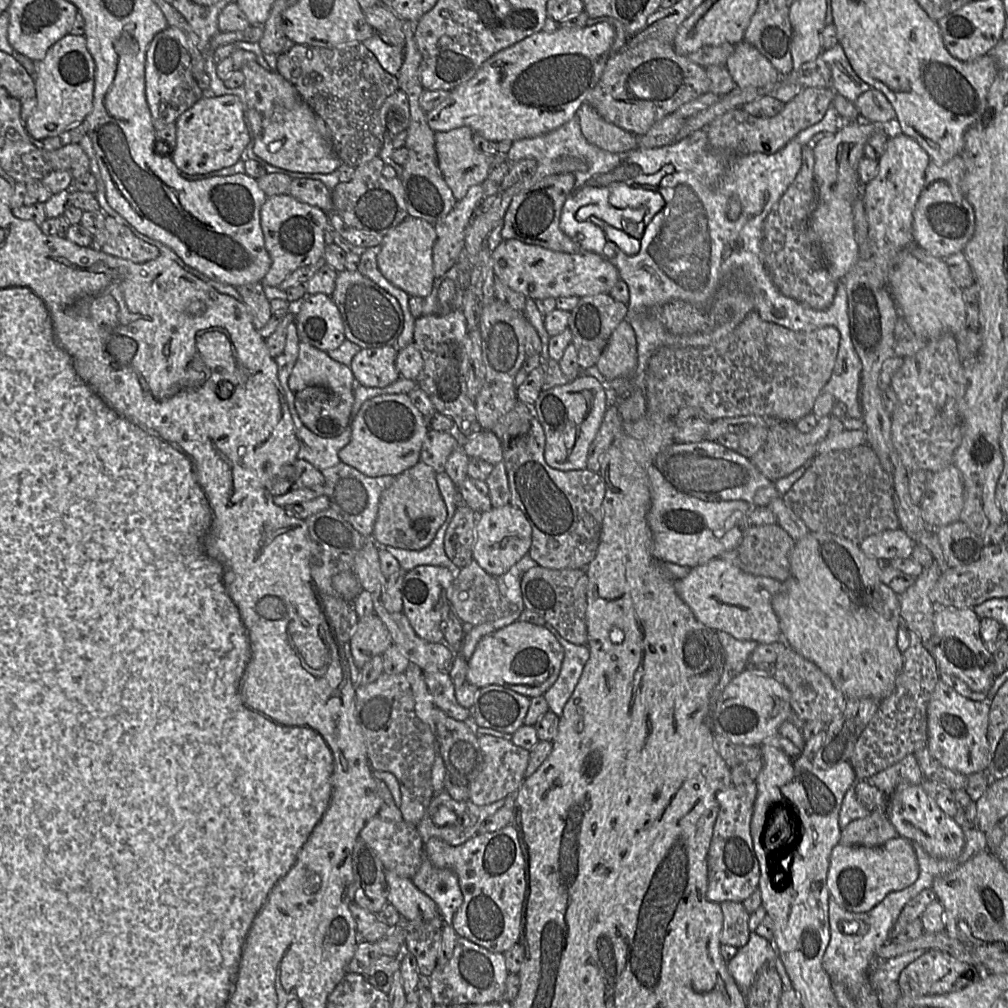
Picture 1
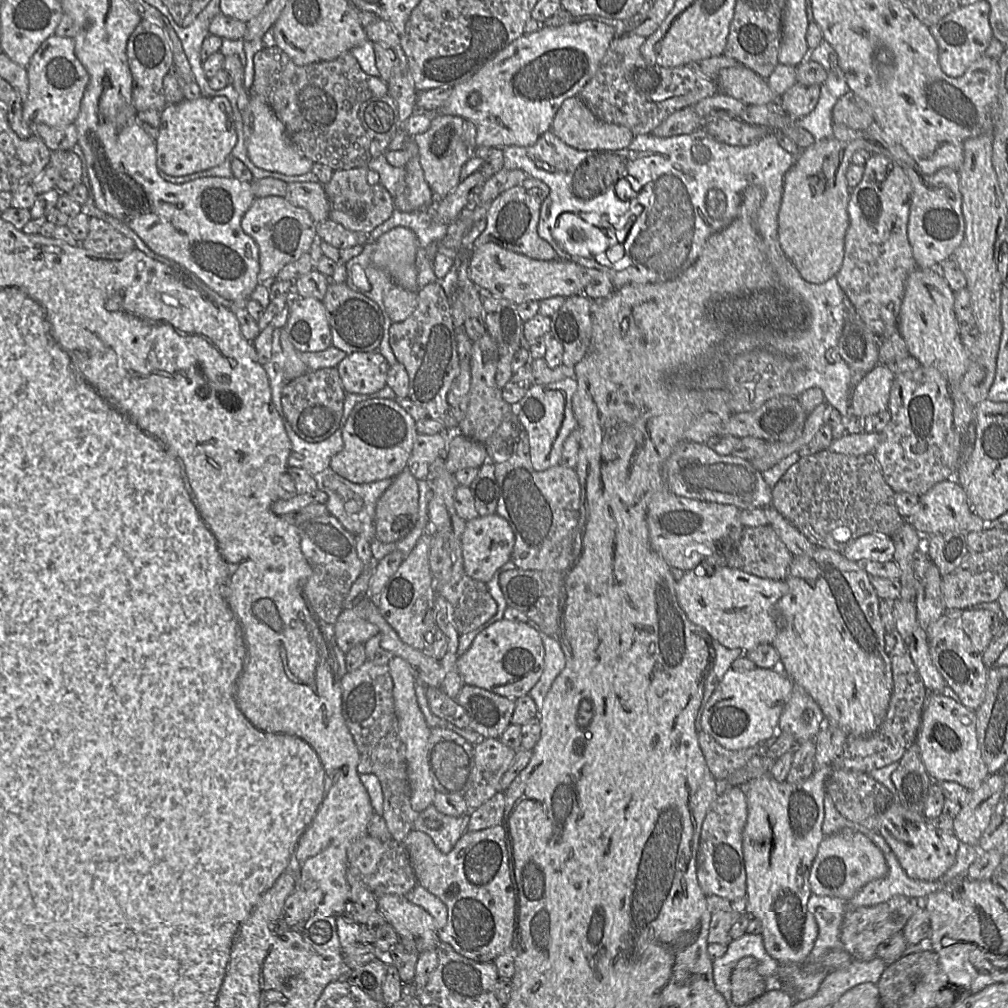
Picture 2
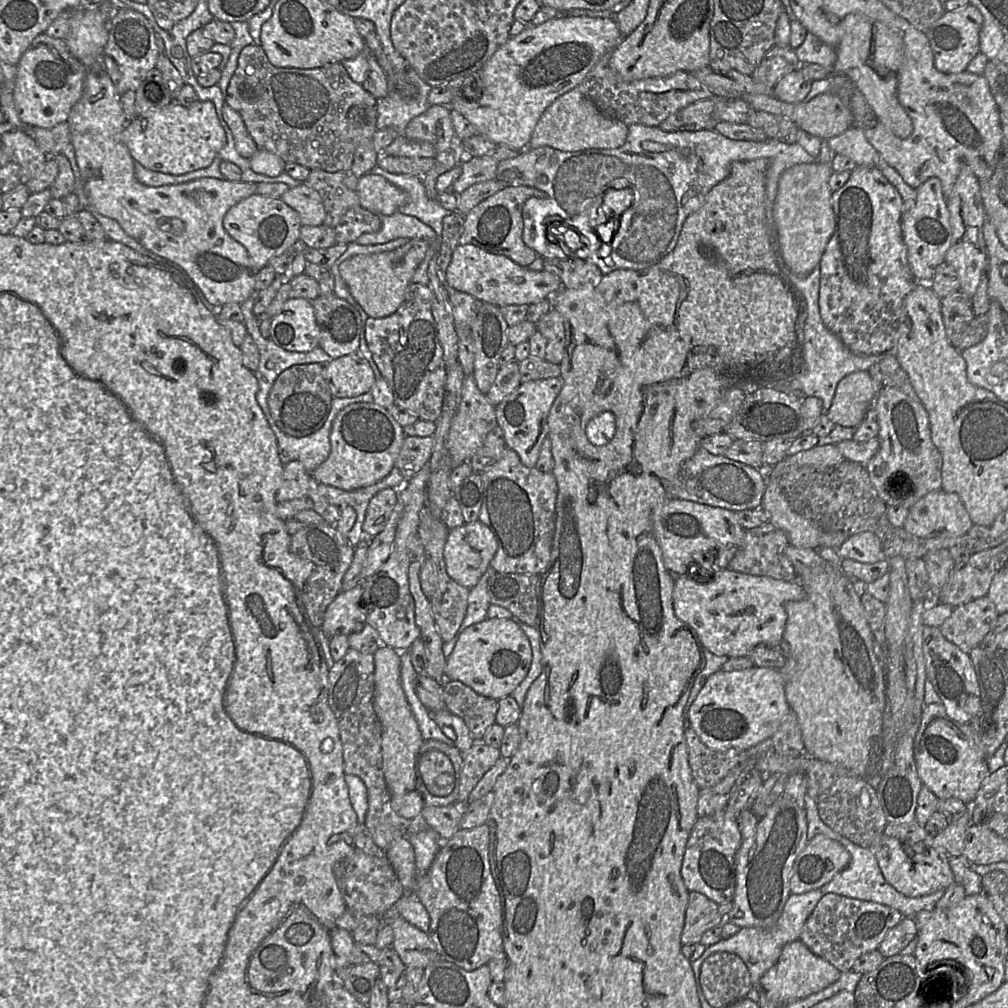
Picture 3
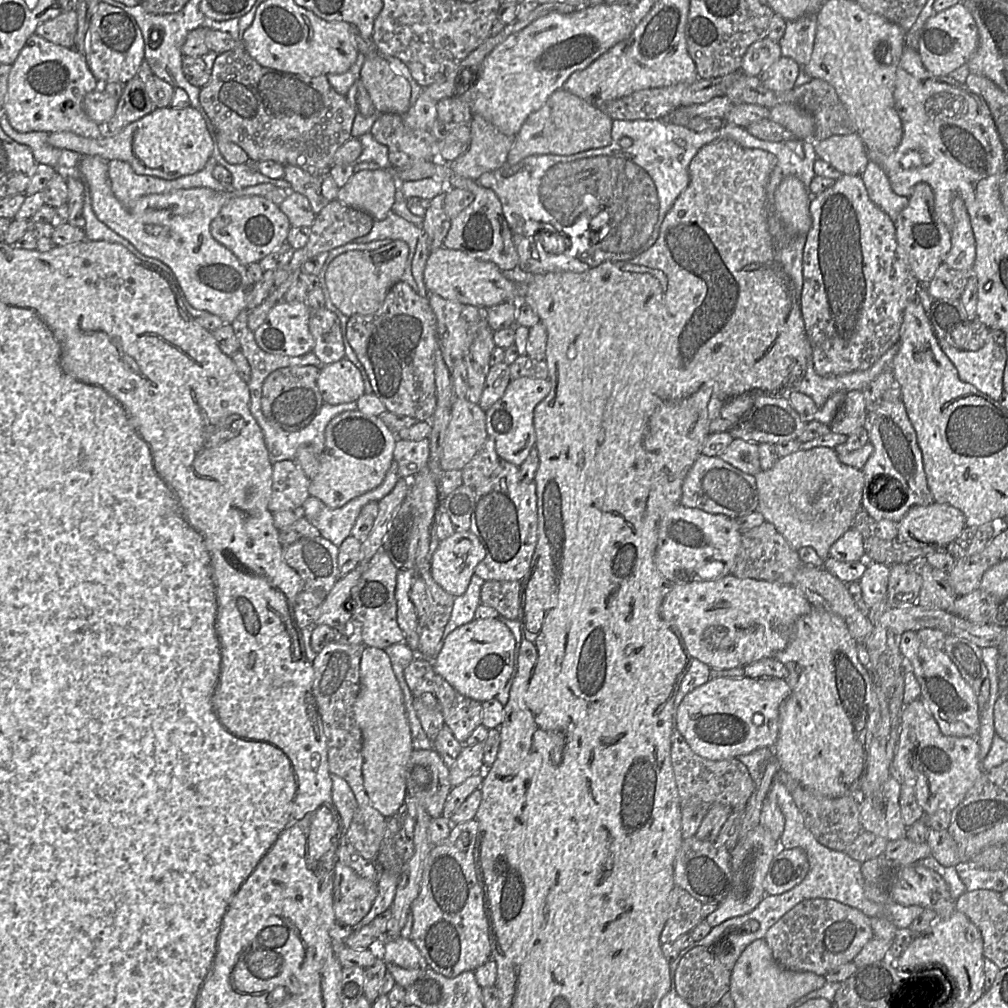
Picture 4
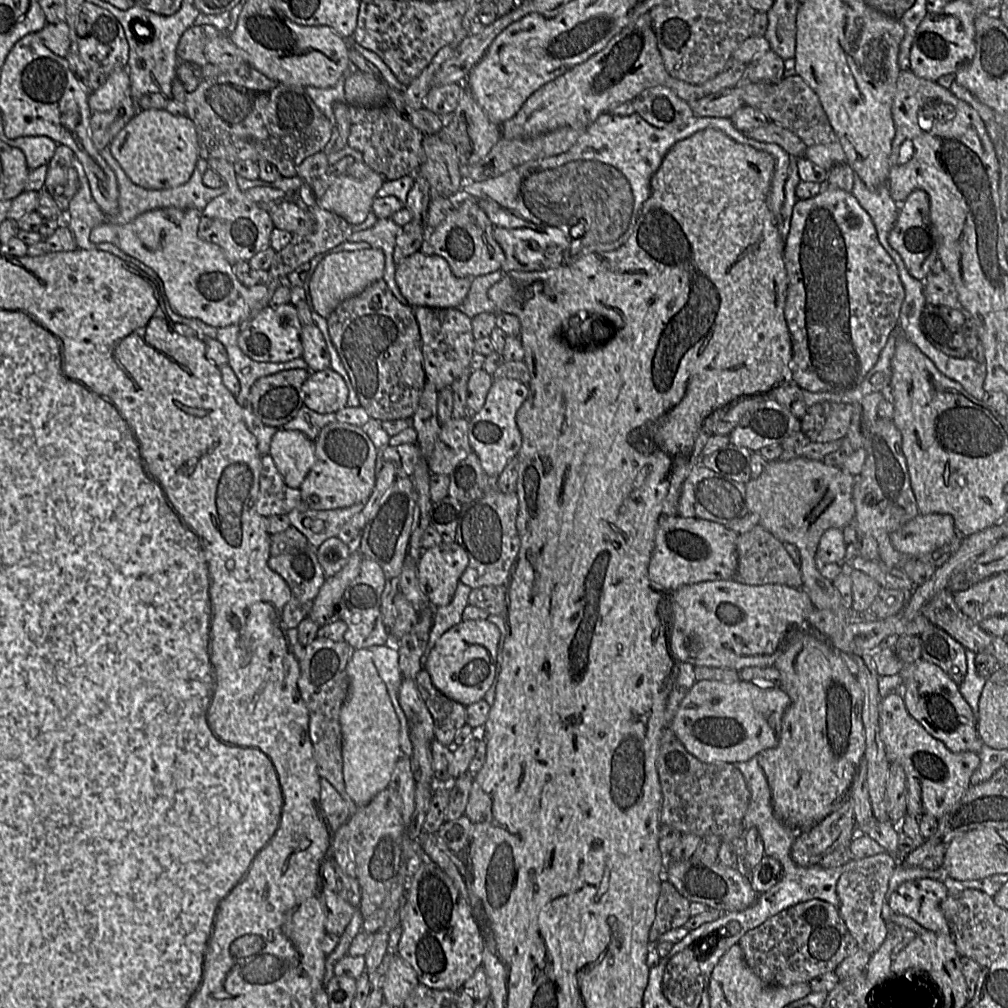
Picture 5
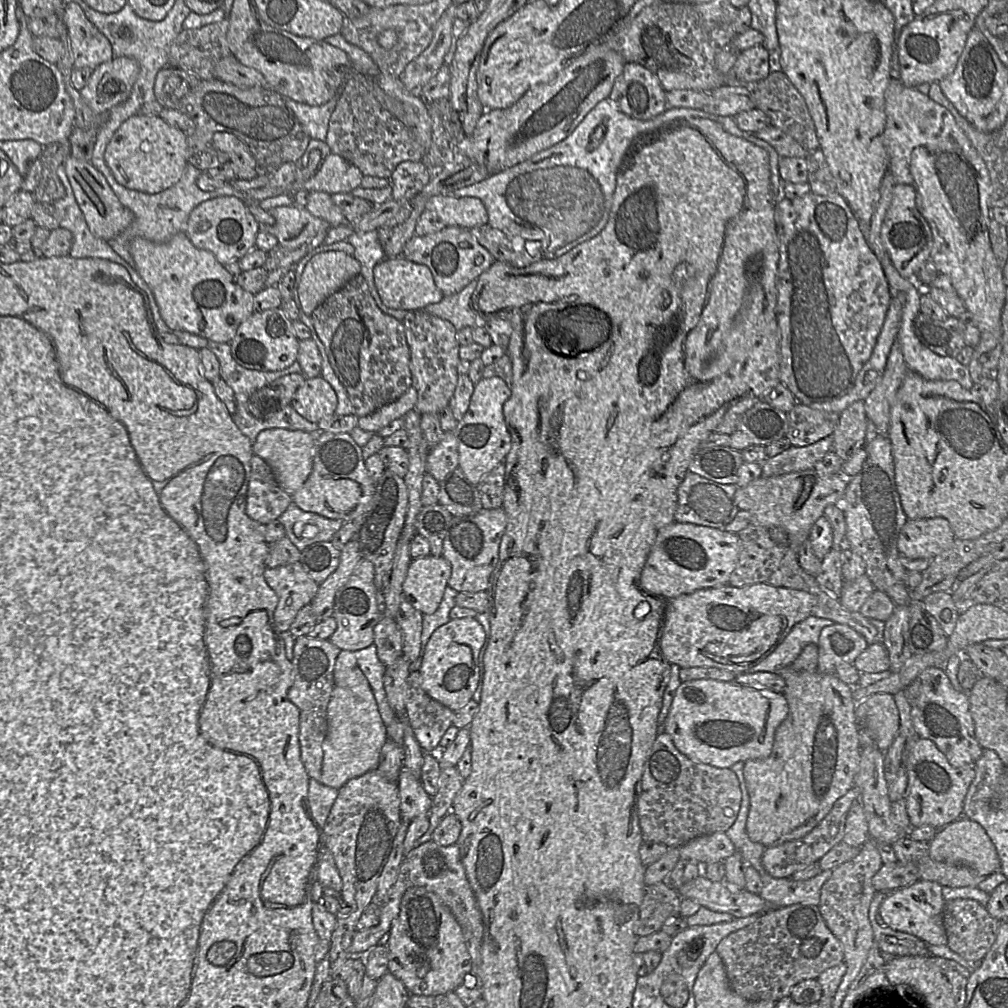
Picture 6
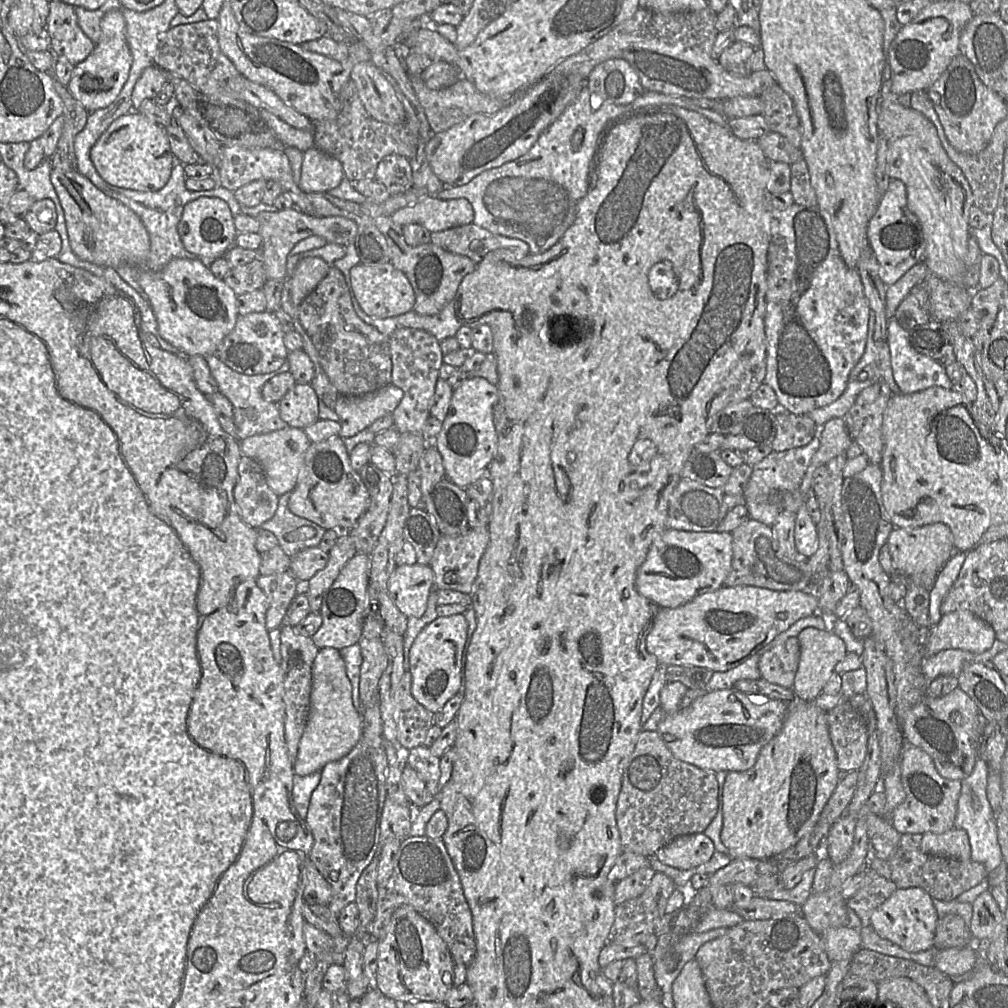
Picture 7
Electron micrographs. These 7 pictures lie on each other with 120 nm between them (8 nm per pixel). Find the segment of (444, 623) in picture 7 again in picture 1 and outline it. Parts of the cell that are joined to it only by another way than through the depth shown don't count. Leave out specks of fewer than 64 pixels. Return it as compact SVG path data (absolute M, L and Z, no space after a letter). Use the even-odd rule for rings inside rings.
M515 621L484 635L467 661L466 679L478 688L500 685L529 698L544 695L556 682L564 650L545 626Z

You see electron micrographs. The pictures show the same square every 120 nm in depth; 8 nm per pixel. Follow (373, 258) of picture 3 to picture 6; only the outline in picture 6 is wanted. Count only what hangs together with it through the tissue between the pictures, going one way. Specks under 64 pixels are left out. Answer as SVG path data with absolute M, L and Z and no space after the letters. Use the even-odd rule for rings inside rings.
M336 251L318 253L305 265L292 298L297 303L300 312L310 316L326 298L359 275L360 270L359 261L352 255Z

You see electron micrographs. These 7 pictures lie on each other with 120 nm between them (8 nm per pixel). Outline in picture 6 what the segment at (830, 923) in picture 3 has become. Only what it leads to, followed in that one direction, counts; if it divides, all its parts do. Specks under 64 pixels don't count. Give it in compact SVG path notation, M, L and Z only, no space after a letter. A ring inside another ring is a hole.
M795 904L778 909L769 910L763 913L754 923L740 930L737 930L723 938L717 945L715 952L719 954L724 963L731 989L736 994L749 1001L770 1000L776 1002L788 996L794 985L804 980L816 979L822 972L824 972L828 968L831 968L843 962L844 958L843 946L826 925L826 922L824 921L818 906L808 904Z

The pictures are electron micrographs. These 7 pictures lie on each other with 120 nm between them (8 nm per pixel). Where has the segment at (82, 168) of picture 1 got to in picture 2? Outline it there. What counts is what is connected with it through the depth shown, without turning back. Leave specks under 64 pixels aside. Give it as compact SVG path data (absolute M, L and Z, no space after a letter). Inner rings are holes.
M72 150L51 151L49 166L54 167L58 171L55 188L61 194L69 193L76 184L81 182L81 159Z

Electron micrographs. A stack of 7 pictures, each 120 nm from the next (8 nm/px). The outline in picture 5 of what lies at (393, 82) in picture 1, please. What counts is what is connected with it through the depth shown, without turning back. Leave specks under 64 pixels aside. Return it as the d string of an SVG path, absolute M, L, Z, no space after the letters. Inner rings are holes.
M206 63L200 67L199 85L193 92L187 92L178 79L172 84L171 98L183 103L185 115L190 118L196 129L199 144L199 157L237 160L265 160L273 164L283 177L297 176L297 167L307 157L319 152L331 139L333 124L319 110L307 92L306 87L285 85L271 80L249 63L232 66L218 66Z

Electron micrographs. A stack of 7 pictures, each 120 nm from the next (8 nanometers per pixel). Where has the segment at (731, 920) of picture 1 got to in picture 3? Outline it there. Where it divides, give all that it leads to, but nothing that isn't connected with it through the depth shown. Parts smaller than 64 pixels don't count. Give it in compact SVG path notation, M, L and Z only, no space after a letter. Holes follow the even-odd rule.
M689 892L681 936L683 945L700 942L707 930L724 922L724 916L720 914L718 906L719 904L699 892Z

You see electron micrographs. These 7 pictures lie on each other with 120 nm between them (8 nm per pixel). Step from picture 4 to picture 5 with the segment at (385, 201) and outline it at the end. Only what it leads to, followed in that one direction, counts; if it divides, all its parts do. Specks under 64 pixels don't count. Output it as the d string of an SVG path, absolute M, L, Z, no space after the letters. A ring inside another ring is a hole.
M375 171L365 179L348 175L337 176L318 200L318 205L350 224L360 224L372 212L373 200L385 181L386 179Z

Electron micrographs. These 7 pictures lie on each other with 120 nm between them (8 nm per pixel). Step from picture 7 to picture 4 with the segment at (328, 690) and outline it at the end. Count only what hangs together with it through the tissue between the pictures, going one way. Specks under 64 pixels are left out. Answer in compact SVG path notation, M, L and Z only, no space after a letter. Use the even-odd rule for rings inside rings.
M365 647L360 660L359 696L354 705L354 719L363 737L362 776L366 793L385 817L400 814L407 797L406 766L413 752L411 729L403 692L387 653L377 647Z

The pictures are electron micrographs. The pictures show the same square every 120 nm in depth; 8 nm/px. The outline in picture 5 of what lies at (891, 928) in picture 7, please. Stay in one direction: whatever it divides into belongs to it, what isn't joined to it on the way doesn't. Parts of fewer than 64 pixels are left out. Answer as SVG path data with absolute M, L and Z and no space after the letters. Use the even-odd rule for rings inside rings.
M918 878L899 885L888 898L890 909L912 918L924 929L950 935L941 903L949 895L945 884L937 879Z

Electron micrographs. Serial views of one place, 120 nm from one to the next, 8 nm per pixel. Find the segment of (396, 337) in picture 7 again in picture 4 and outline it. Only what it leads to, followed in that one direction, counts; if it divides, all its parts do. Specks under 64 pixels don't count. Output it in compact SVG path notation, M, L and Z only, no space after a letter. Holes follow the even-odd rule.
M429 292L427 300L437 319L437 337L443 352L454 361L463 358L486 309L447 300Z

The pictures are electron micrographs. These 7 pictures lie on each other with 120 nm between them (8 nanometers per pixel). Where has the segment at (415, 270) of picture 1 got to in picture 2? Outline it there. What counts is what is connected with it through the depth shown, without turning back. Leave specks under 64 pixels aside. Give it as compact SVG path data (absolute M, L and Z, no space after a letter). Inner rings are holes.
M397 226L376 240L372 262L385 271L393 282L412 292L419 290L416 255L420 242L409 228Z

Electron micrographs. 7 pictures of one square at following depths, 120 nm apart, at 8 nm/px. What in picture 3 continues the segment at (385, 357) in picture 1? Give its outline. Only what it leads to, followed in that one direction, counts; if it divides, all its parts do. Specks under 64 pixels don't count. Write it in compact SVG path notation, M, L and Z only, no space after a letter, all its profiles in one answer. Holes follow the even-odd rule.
M357 352L327 363L325 379L334 398L356 397L368 393L377 381L375 370Z

